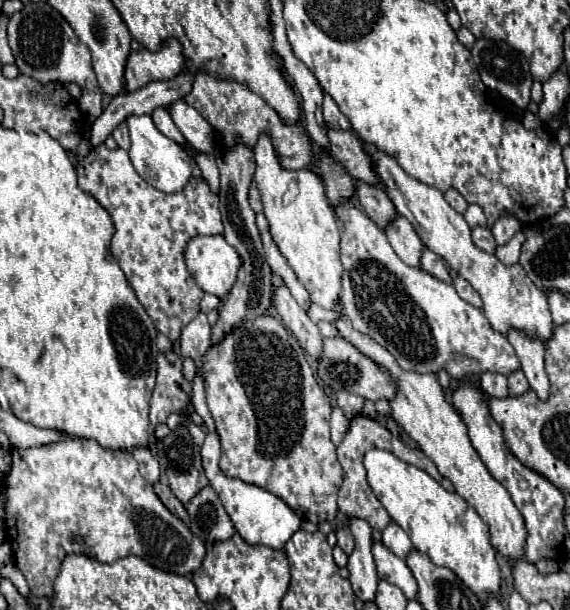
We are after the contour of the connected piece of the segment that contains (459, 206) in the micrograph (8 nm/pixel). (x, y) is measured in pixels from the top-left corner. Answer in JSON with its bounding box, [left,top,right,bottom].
[444,190,468,214]

